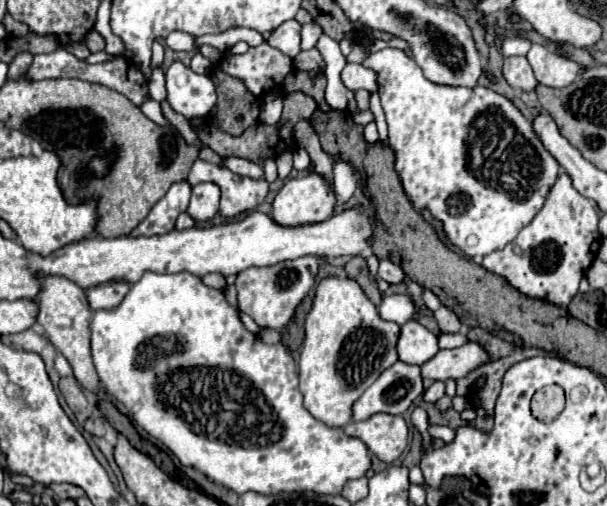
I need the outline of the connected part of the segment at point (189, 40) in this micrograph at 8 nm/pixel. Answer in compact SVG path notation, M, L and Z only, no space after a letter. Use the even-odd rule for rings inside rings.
M172 31L168 37L166 37L166 45L170 47L170 49L174 49L174 51L187 51L190 49L194 49L195 37L184 33L182 31Z

